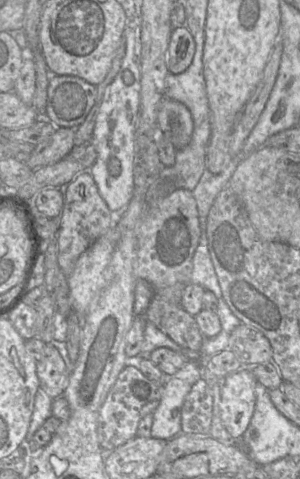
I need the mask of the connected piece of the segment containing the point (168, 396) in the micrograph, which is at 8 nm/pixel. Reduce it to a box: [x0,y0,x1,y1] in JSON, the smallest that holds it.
[151,360,201,440]

